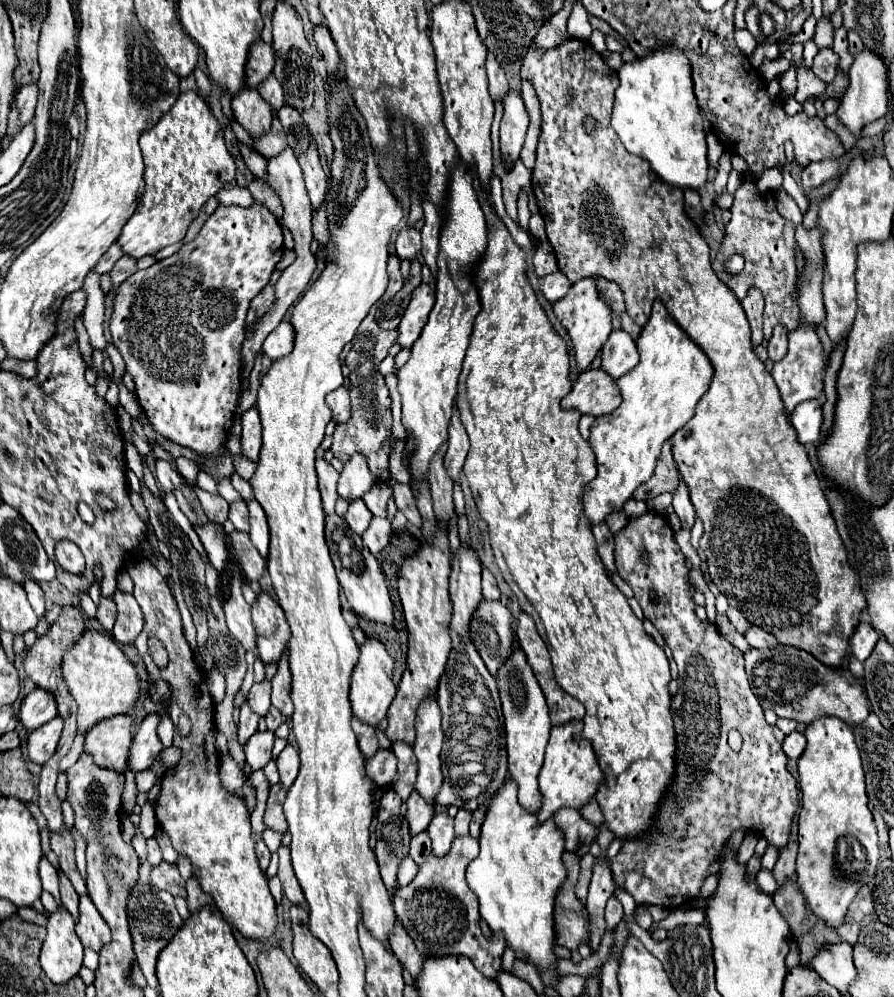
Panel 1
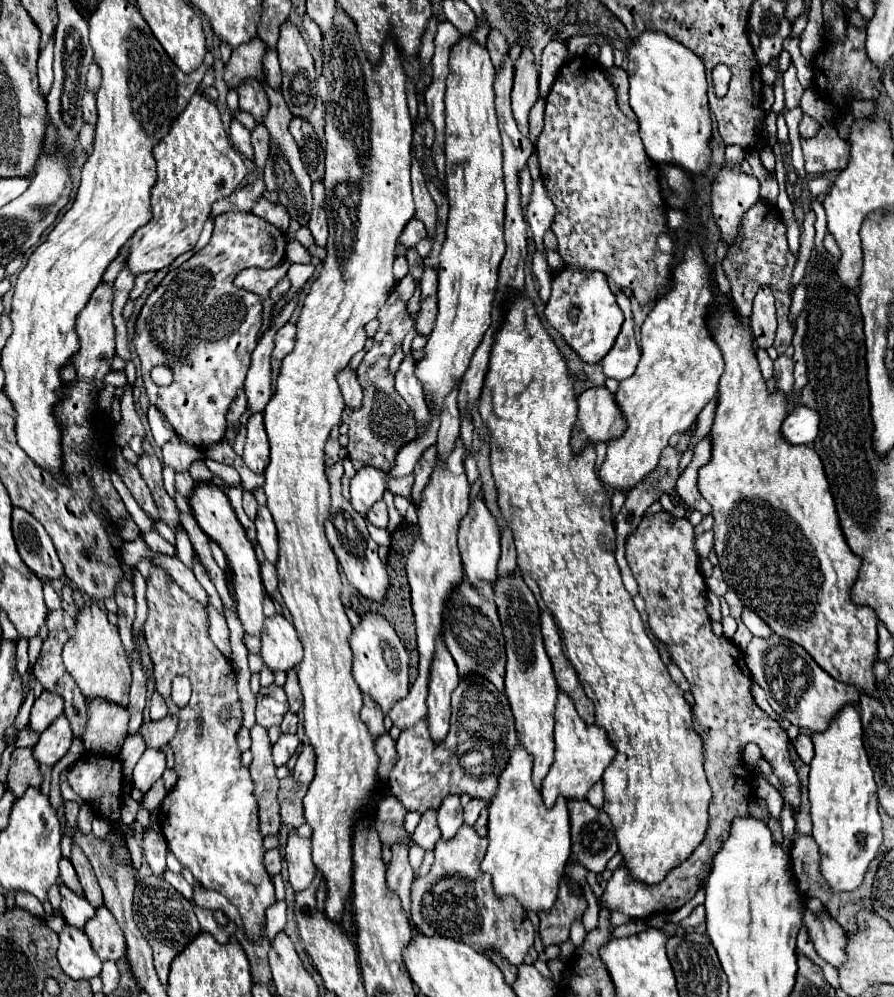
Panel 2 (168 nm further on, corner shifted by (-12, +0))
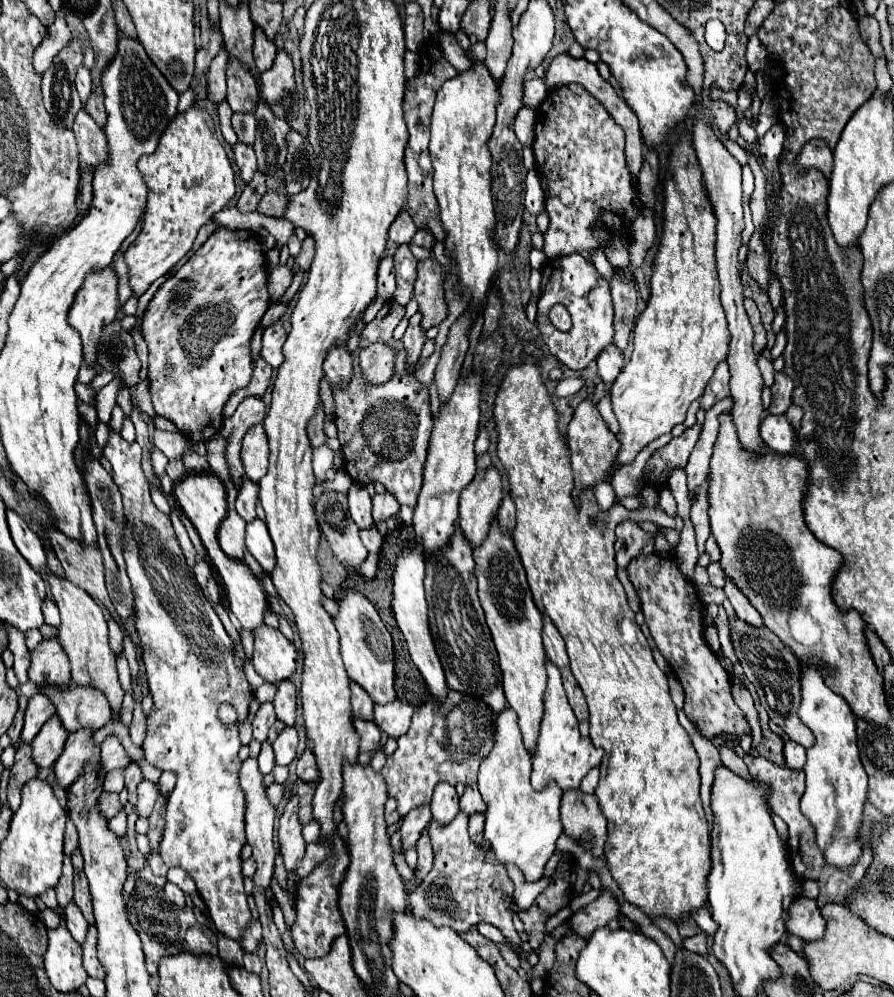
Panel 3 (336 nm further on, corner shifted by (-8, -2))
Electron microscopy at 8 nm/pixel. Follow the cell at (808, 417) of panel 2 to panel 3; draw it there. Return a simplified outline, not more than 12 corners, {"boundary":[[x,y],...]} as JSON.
{"boundary":[[768,415],[760,423],[764,445],[788,453],[794,429],[784,415]]}

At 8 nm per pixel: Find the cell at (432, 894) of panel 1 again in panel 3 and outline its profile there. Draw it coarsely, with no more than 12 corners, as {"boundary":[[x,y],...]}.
{"boundary":[[430,821],[434,867],[410,911],[458,933],[486,921],[512,943],[512,879],[468,837]]}

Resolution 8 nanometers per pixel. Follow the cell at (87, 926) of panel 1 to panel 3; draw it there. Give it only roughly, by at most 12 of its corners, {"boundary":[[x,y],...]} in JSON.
{"boundary":[[88,927],[84,967],[90,977],[104,979],[106,971],[98,961],[96,927]]}

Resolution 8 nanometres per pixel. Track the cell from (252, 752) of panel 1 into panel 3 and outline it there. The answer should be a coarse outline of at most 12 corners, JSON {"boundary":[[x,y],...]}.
{"boundary":[[286,727],[274,741],[278,765],[296,757],[298,733]]}

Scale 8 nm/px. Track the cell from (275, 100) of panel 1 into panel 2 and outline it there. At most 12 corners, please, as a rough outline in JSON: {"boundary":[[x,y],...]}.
{"boundary":[[274,49],[264,57],[266,83],[280,91],[282,73]]}

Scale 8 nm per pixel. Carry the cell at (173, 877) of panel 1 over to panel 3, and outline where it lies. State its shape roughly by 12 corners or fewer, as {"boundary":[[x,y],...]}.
{"boundary":[[168,881],[166,897],[178,907],[184,907],[184,891]]}

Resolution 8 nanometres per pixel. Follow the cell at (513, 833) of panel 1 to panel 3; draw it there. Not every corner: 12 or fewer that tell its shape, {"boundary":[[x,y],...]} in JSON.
{"boundary":[[496,717],[480,763],[484,839],[526,881],[562,833],[562,789],[530,785],[518,717]]}

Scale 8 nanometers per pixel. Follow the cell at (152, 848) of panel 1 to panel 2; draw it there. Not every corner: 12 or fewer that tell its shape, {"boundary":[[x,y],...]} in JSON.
{"boundary":[[144,833],[142,851],[156,875],[166,871],[166,841]]}

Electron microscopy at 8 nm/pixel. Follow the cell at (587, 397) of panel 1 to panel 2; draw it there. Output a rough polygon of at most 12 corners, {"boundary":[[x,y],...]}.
{"boundary":[[606,387],[578,397],[574,451],[624,433],[626,421]]}

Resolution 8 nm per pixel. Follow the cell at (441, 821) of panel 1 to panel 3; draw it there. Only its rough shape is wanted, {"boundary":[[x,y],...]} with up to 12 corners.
{"boundary":[[438,783],[430,801],[434,821],[452,821],[458,813],[454,785]]}

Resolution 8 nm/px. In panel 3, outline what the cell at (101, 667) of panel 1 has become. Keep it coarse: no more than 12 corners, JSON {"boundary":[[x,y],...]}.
{"boundary":[[48,573],[74,683],[120,709],[124,691],[100,605]]}

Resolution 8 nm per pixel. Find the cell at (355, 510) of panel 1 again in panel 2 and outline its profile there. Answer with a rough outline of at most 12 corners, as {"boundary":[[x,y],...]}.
{"boundary":[[378,501],[366,513],[374,527],[388,525],[386,503]]}

